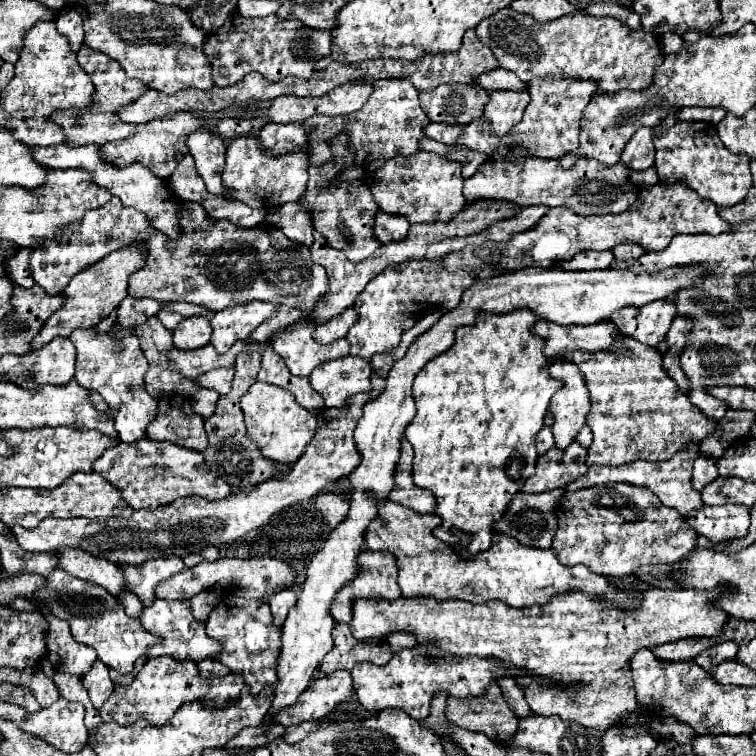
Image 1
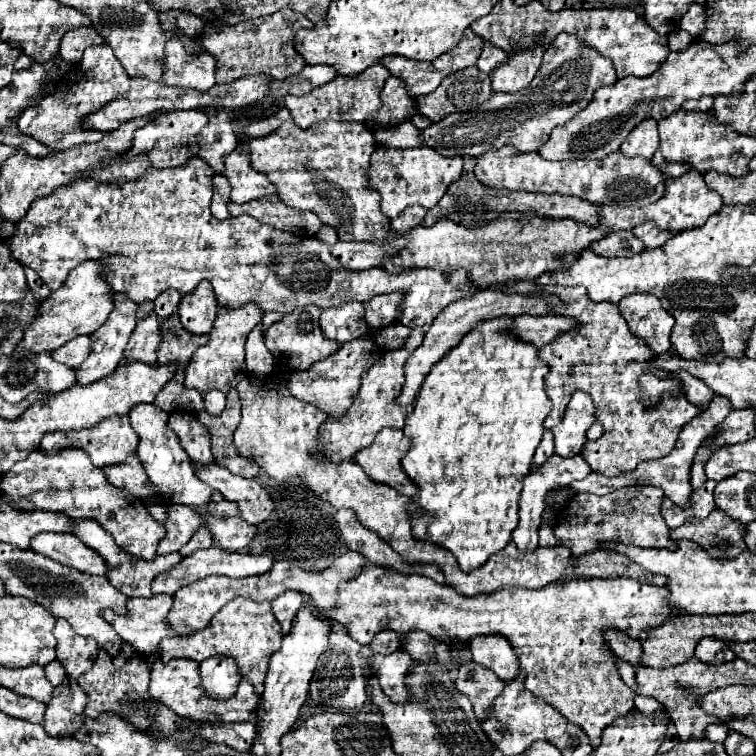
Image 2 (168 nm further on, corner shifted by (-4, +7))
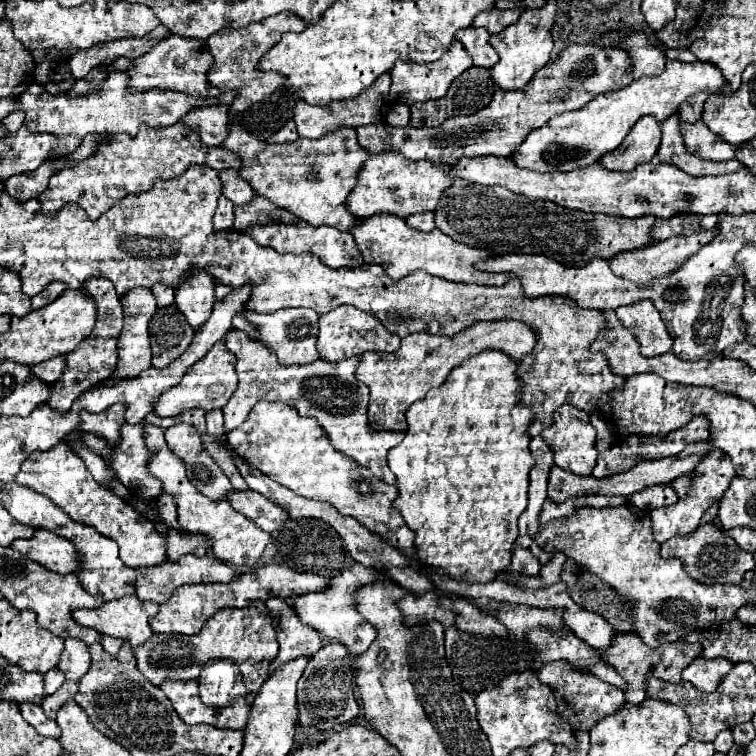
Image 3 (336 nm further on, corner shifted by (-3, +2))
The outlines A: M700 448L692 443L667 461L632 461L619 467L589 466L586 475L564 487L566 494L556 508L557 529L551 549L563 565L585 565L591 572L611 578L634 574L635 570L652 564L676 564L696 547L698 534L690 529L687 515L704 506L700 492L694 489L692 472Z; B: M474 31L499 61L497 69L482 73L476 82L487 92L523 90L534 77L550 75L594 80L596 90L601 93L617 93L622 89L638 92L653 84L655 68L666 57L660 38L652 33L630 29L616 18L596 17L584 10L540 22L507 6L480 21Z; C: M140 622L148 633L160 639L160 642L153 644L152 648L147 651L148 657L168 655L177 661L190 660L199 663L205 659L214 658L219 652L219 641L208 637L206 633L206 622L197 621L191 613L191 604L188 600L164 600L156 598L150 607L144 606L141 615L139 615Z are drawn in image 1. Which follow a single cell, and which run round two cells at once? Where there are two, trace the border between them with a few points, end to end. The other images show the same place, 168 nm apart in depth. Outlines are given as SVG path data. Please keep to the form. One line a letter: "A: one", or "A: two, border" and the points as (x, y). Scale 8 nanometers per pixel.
A: two, border (566, 492), (612, 482), (627, 482), (648, 488), (664, 506), (671, 506), (685, 517)
B: two, border (499, 66), (513, 72), (526, 85)
C: one

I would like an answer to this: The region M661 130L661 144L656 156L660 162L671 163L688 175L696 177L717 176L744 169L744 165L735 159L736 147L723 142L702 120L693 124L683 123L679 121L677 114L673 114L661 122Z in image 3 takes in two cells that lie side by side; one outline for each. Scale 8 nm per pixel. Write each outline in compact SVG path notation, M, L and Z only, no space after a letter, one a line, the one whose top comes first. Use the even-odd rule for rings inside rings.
M677 114L670 115L661 122L661 144L657 151L657 160L672 165L685 171L688 175L717 176L725 173L734 173L744 169L744 165L737 159L731 161L709 161L709 159L698 158L686 149L684 138L680 132L680 124Z
M702 120L693 124L680 122L679 127L686 149L698 158L717 162L735 158L736 147L723 142Z

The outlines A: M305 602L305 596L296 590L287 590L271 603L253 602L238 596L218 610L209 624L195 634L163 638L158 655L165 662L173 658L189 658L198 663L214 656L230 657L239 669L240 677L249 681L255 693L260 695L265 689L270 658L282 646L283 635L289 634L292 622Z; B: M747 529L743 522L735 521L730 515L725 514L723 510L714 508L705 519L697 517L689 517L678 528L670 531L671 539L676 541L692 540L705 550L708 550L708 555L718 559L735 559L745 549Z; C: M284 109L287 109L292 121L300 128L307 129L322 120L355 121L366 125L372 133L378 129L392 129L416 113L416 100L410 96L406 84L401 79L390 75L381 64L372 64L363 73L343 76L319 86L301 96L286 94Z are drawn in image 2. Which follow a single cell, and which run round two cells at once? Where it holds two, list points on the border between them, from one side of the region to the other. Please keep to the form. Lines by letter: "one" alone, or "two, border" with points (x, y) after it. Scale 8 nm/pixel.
A: two, border (270, 603), (271, 610), (280, 626), (282, 635)
B: one
C: two, border (390, 75), (383, 82), (379, 90), (379, 104), (376, 116), (365, 124)

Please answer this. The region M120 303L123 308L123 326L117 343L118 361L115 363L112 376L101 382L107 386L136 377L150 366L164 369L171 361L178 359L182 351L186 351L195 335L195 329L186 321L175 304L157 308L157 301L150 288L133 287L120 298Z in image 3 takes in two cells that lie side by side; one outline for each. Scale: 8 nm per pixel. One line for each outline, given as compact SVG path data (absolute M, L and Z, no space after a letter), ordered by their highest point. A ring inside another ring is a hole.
M133 287L130 291L120 298L120 303L123 308L123 326L119 332L117 353L118 361L115 363L113 374L108 380L102 381L101 384L112 386L117 381L123 379L131 379L149 369L151 366L151 345L149 342L148 322L151 316L157 311L157 301L147 287Z
M171 304L164 308L157 308L148 322L148 333L151 366L164 369L190 346L195 329L186 321L175 304Z

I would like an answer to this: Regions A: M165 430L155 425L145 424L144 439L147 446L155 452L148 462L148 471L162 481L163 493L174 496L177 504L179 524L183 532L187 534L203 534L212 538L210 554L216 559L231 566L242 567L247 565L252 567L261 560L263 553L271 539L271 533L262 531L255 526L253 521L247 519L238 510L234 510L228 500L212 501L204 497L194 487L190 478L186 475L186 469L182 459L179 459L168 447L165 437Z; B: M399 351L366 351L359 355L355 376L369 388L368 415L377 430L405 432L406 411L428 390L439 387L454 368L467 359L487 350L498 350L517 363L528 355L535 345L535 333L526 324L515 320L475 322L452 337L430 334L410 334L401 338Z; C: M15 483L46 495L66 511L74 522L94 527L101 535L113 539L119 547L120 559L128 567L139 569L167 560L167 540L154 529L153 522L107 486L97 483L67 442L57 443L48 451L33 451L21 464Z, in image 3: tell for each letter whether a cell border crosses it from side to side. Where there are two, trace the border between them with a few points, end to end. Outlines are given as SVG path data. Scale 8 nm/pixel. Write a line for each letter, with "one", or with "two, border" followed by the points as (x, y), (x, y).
A: one
B: one
C: one

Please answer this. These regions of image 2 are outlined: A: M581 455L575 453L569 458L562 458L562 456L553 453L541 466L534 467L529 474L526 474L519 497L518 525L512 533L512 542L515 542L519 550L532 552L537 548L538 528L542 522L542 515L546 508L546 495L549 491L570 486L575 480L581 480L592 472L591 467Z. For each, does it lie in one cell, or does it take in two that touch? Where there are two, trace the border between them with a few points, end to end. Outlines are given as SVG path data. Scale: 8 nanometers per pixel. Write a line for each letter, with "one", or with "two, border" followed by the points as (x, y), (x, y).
A: one

